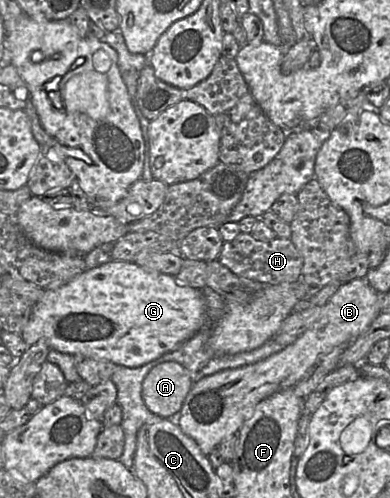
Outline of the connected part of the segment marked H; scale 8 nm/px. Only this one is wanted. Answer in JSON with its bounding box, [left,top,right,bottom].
[217,232,303,284]

